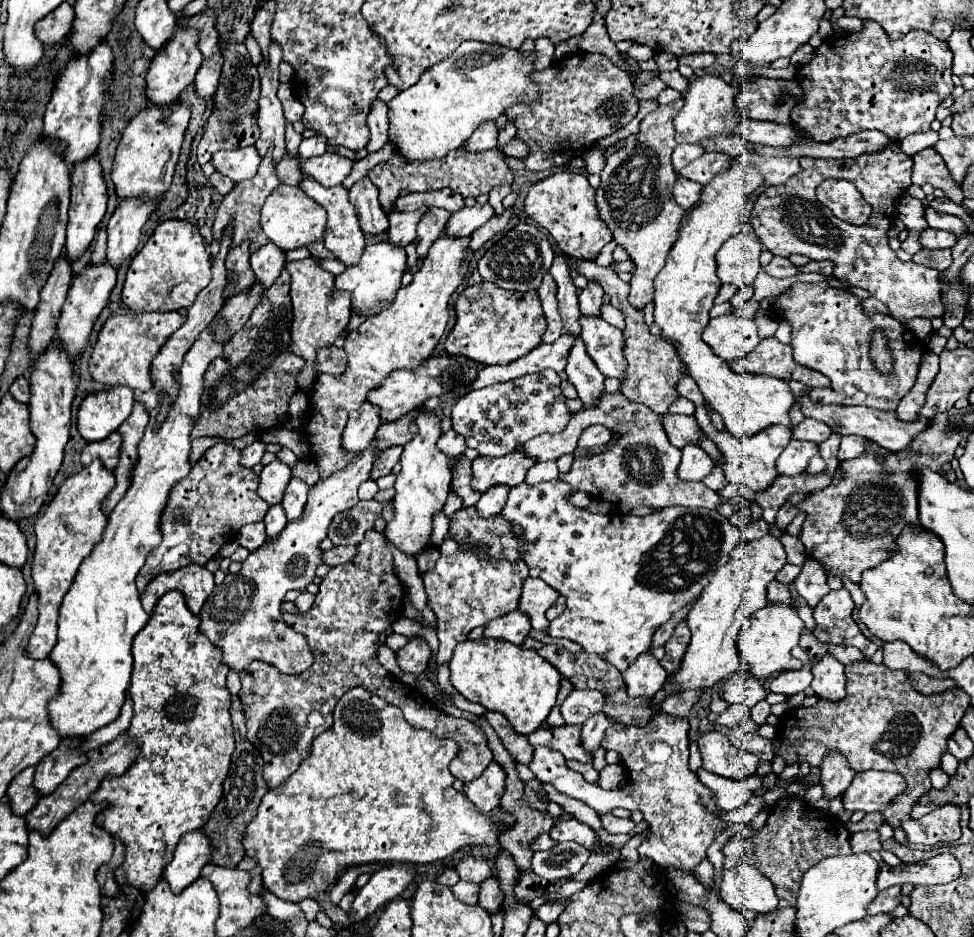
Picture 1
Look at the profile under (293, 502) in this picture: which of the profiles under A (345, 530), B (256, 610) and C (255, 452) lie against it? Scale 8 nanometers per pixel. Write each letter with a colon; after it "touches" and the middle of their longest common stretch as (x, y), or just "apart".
A: apart
B: touches (303, 507)
C: apart

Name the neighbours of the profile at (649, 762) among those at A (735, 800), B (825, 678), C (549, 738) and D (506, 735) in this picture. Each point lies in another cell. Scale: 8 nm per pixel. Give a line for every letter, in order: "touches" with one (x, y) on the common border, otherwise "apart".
A: touches (710, 789)
B: apart
C: touches (552, 749)
D: touches (532, 755)

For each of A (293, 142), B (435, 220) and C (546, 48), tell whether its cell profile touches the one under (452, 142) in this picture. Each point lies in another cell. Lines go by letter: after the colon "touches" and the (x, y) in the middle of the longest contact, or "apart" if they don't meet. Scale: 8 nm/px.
A: apart
B: apart
C: touches (535, 60)

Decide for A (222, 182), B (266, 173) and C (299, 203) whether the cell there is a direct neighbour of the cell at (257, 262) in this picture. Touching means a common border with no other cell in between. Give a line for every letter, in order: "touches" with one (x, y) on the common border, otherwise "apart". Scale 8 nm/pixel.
A: apart
B: touches (259, 247)
C: touches (277, 245)

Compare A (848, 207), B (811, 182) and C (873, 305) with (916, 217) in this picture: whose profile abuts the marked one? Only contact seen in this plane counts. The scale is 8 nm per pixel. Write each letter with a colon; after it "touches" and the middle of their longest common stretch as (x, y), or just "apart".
A: apart
B: touches (895, 205)
C: apart

